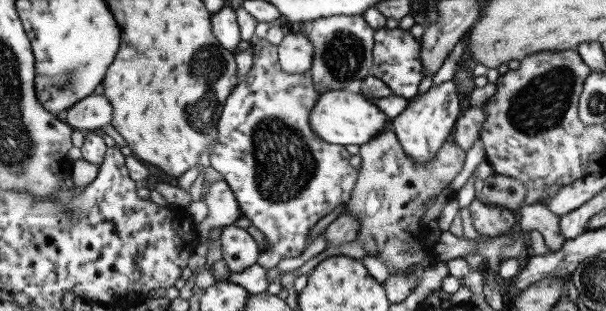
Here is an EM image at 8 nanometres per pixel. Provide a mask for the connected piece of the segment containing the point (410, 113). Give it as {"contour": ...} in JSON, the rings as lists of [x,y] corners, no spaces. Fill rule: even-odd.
{"contour":[[[452,80],[434,85],[424,94],[408,100],[404,110],[391,120],[393,131],[407,155],[419,163],[427,163],[434,158],[443,142],[452,137],[454,125],[460,116],[460,99],[459,90]]]}

